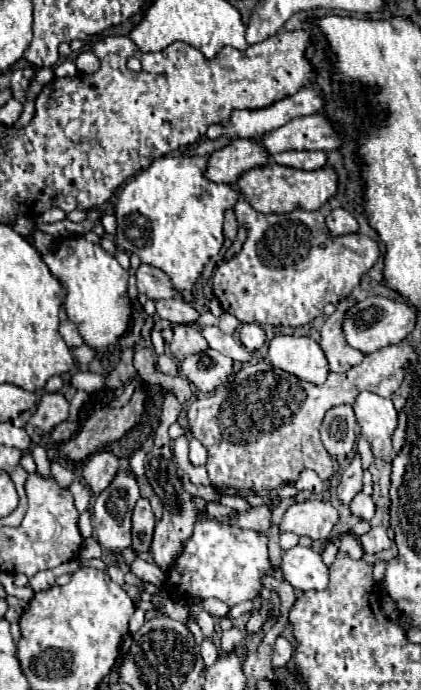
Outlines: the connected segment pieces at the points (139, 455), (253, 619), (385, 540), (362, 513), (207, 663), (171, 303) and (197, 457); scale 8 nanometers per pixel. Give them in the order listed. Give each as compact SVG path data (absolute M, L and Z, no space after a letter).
M143 449L135 451L135 455L133 455L131 461L129 461L129 471L131 471L131 475L141 477L141 475L145 473L145 469L143 469L143 461L145 461L145 451L143 451Z
M253 613L245 625L245 631L247 635L255 635L255 633L261 633L263 631L263 625L265 625L265 619L259 615L259 613Z
M383 525L371 527L369 533L359 537L359 543L361 543L365 553L377 553L377 551L383 551L383 549L391 547L391 539L387 537L387 529Z
M357 493L357 495L353 497L353 501L349 503L349 509L351 509L351 513L353 513L355 517L369 521L369 519L373 517L373 513L375 513L375 501L373 501L373 497L369 497L369 495Z
M203 641L201 645L201 657L203 657L203 673L217 661L219 653L217 653L217 647L213 645L213 641Z
M167 299L167 301L155 301L157 315L161 319L171 321L173 325L197 325L199 313L183 299Z
M197 439L189 441L189 459L193 465L205 465L207 461L207 449Z

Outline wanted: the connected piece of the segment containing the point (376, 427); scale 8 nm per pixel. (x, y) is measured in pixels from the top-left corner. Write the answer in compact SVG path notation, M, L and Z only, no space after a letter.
M361 391L353 403L353 409L359 423L359 431L369 441L373 455L391 461L391 433L397 427L397 411L391 399L381 397L373 391Z

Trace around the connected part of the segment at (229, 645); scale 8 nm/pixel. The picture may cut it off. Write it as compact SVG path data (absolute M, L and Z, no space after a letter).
M233 627L231 631L223 631L221 635L221 653L231 653L243 639L243 631L239 627Z

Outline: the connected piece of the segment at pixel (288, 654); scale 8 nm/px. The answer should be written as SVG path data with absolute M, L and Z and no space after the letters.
M279 637L273 647L273 667L277 669L277 667L287 665L291 657L293 657L293 645L285 637Z

